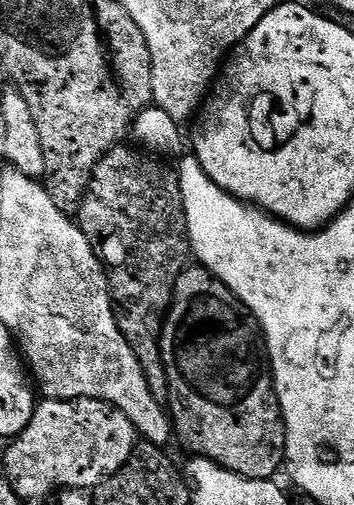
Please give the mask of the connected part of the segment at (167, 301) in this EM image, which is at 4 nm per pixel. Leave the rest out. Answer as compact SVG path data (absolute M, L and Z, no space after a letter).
M118 147L103 155L101 162L93 168L93 177L76 210L75 221L91 243L93 254L101 261L109 279L113 304L123 314L120 318L121 329L137 351L137 357L145 369L147 387L151 387L151 395L155 395L157 401L165 403L169 400L169 376L165 361L161 358L161 335L165 332L169 310L173 308L175 283L191 261L187 215L176 172L165 166L168 164L136 148L125 148Z

